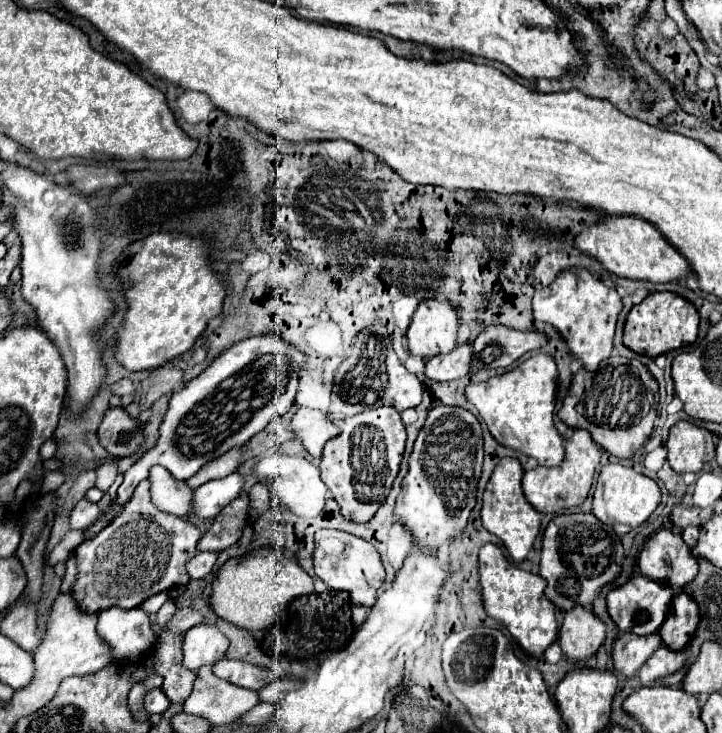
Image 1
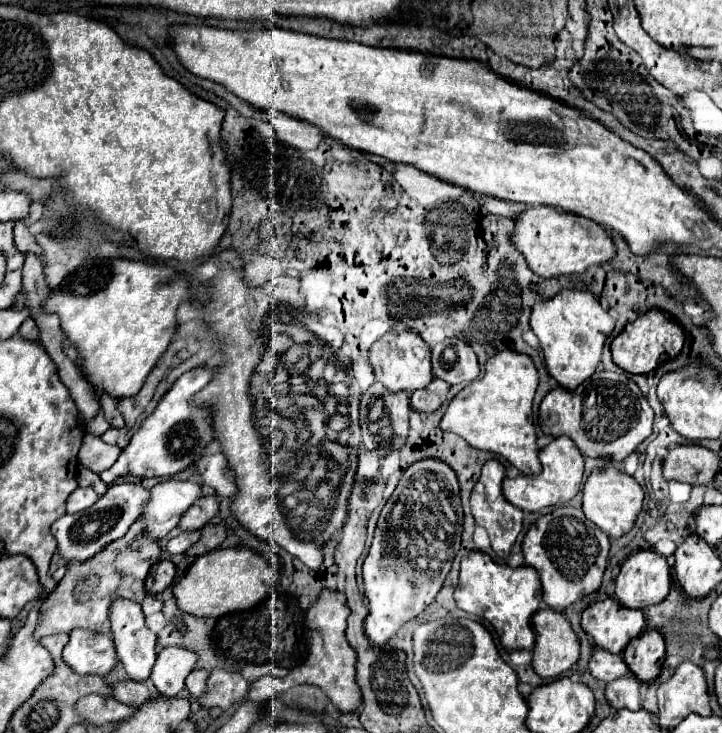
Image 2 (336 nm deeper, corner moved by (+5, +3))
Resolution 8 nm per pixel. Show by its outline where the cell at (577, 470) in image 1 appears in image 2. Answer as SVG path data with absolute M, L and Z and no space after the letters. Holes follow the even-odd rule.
M567 436L555 438L547 448L541 450L539 458L541 458L541 464L543 464L543 472L539 476L519 474L515 478L503 480L505 498L511 504L515 504L517 508L527 510L527 512L539 512L547 506L569 502L579 492L579 486L581 486L581 480L583 480L583 456L577 450L577 446L573 444L573 440L569 440Z

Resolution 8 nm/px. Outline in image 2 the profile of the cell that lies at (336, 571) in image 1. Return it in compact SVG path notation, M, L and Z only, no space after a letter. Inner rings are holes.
M323 588L317 600L307 610L307 642L309 642L309 656L301 670L295 674L295 684L315 684L325 690L325 694L333 700L333 704L345 714L345 712L357 712L361 704L361 692L355 682L355 662L357 652L353 652L351 644L345 638L347 628L347 598L345 594L337 590Z

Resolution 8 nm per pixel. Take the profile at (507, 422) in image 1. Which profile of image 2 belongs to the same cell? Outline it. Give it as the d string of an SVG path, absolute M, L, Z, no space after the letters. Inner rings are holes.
M509 348L487 360L485 376L463 388L447 406L441 428L465 438L473 448L489 450L507 458L523 474L541 474L537 434L533 426L531 402L537 390L537 368L531 356Z

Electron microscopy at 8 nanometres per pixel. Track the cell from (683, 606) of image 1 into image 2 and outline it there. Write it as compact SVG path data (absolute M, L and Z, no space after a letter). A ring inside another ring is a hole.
M645 628L637 640L631 640L623 652L625 664L641 682L651 682L659 676L661 664L665 662L665 638L657 628Z

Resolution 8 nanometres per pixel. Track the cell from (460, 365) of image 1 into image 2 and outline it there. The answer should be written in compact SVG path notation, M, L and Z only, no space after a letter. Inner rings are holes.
M433 378L429 386L411 394L411 408L419 412L435 412L445 402L447 392L449 392L449 384L445 384L445 380Z

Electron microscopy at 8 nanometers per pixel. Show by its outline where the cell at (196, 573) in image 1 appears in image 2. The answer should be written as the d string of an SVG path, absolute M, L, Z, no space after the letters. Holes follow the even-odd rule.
M193 530L193 532L181 532L181 534L177 534L177 536L167 538L165 548L167 548L169 554L185 554L199 538L201 538L201 534L195 532L195 530Z

